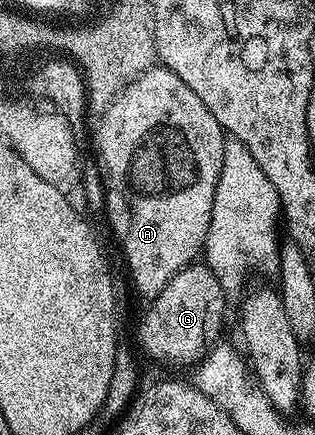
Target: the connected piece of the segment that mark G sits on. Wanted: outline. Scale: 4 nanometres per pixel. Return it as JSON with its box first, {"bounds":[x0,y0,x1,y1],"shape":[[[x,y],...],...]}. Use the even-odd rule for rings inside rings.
{"bounds":[138,263,228,367],"shape":[[[195,263],[189,265],[180,275],[176,275],[160,291],[158,297],[149,302],[150,310],[142,317],[142,322],[138,325],[138,341],[142,344],[142,349],[154,361],[159,361],[162,365],[187,365],[193,367],[219,344],[222,333],[222,320],[226,317],[226,304],[228,298],[226,292],[220,287],[214,272],[205,263]]]}

